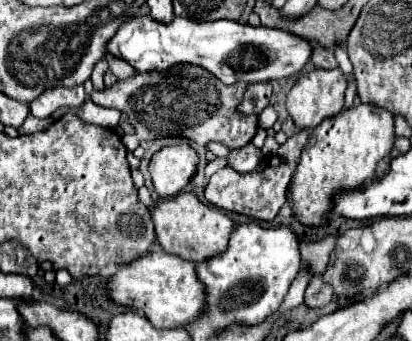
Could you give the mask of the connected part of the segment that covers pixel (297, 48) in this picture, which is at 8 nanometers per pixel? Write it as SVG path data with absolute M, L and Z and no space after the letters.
M133 17L115 33L107 51L115 57L123 57L135 71L169 69L175 63L193 63L209 69L215 77L233 85L237 81L259 83L283 77L293 77L305 69L311 61L315 43L293 35L277 27L249 25L231 19L219 19L209 23L197 23L183 17L175 17L171 23L159 23L153 17Z

